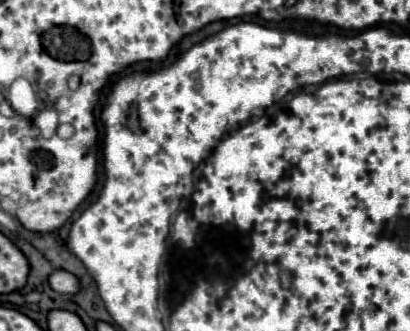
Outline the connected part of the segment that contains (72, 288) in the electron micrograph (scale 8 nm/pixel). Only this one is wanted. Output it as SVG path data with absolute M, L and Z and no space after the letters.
M63 269L51 273L49 285L53 291L63 293L63 295L77 295L79 293L79 279L73 273L63 271Z

